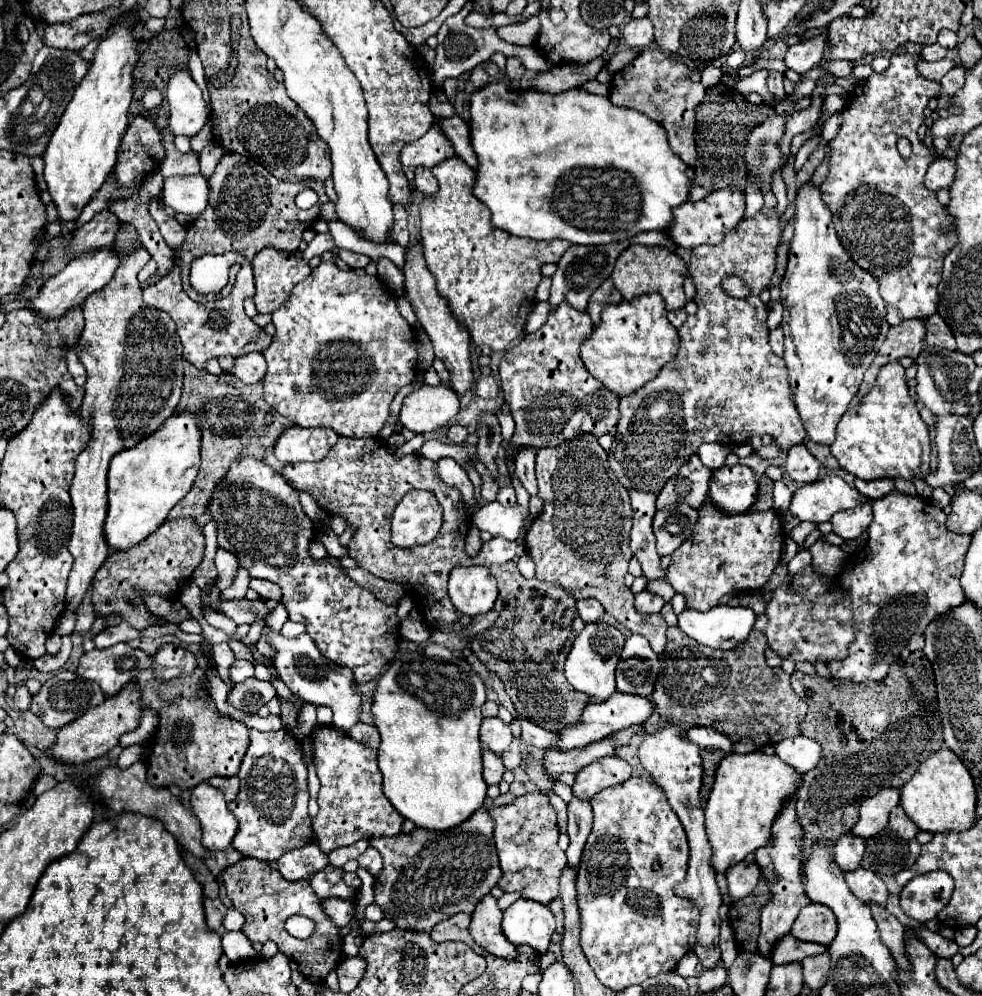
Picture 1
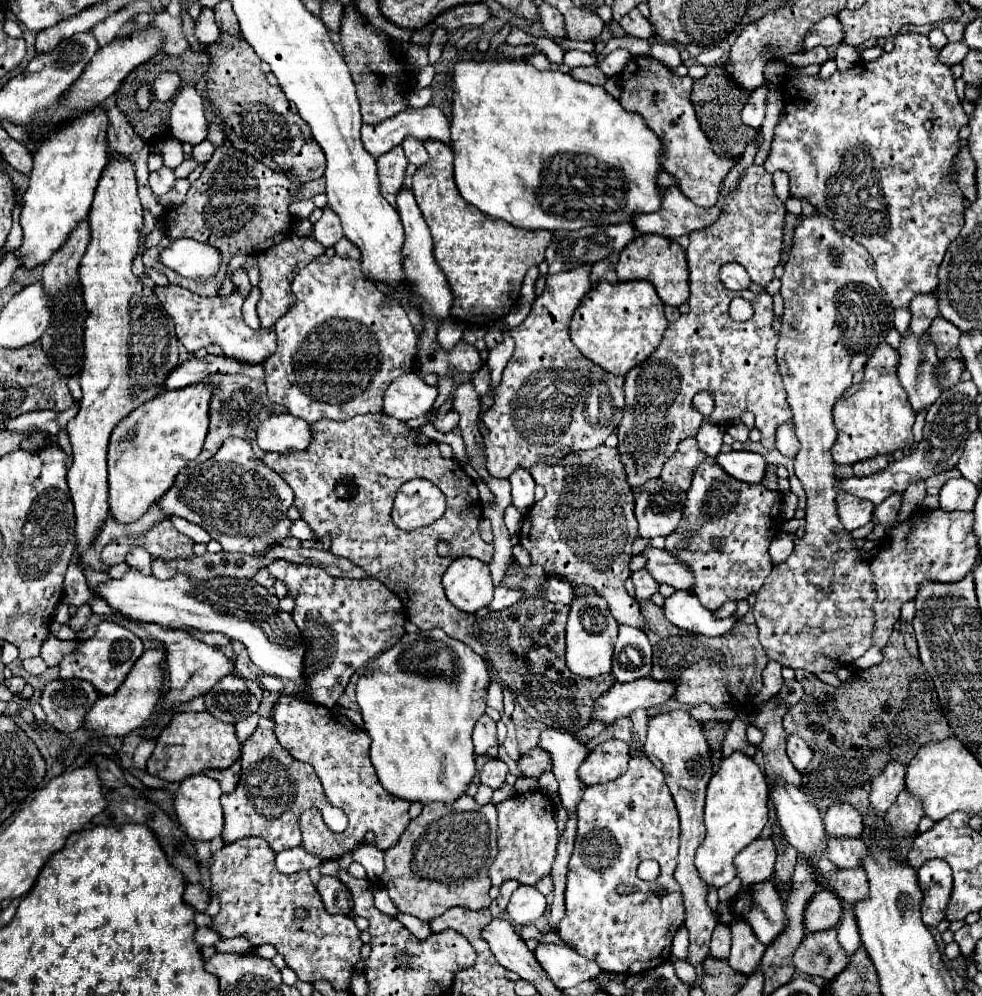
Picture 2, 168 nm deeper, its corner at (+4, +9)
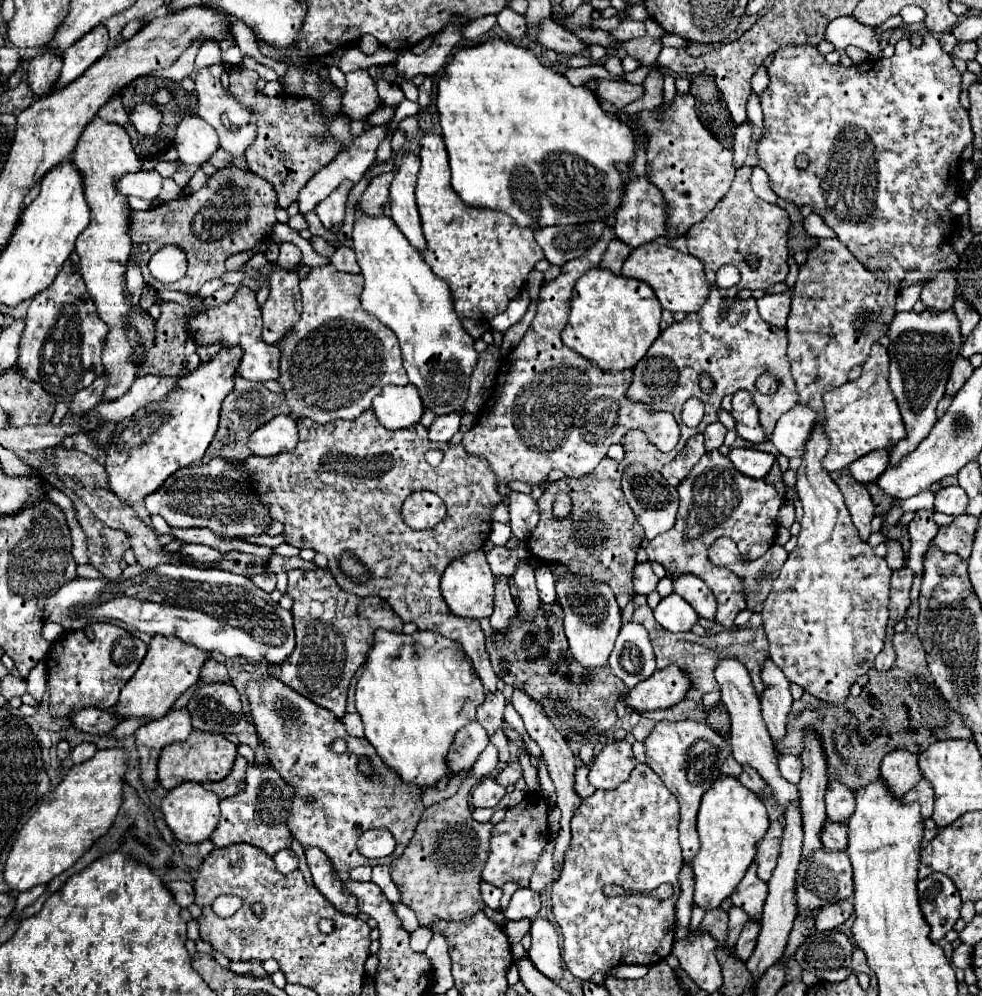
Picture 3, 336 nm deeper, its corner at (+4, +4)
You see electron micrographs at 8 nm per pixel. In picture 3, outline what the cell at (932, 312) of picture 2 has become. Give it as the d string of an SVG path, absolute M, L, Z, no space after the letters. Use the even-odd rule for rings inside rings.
M954 271L940 273L940 277L936 277L936 281L930 281L928 285L924 285L924 289L920 293L920 301L928 309L948 311L948 309L952 309L954 293L956 293L956 273Z

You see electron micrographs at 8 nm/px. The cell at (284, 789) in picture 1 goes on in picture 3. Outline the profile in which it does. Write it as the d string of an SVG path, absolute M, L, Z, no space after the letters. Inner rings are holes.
M248 765L246 789L234 797L220 801L220 823L218 829L212 833L212 843L216 847L250 843L254 847L260 847L268 855L276 855L280 849L292 847L292 835L286 821L290 817L294 795L296 789L288 785L272 765Z

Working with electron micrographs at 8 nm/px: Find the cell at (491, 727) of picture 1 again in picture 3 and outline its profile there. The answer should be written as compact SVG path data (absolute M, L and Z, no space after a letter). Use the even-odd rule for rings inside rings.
M472 721L464 729L460 729L460 733L448 753L448 763L452 765L452 773L472 767L488 743L490 743L488 733L478 721L476 723Z

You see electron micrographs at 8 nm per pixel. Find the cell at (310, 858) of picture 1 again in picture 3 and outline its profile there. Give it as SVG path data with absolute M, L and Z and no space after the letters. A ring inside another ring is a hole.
M282 849L280 853L276 853L274 863L276 863L276 869L280 873L290 873L290 871L298 869L298 857L292 849Z

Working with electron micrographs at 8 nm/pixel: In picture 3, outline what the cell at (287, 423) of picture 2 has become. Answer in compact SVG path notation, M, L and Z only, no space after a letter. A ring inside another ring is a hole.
M276 415L272 421L256 429L248 439L248 447L254 455L278 455L292 451L298 445L298 427L290 415Z

